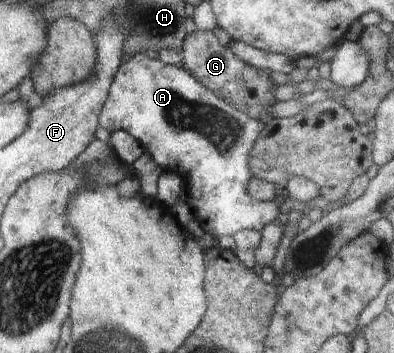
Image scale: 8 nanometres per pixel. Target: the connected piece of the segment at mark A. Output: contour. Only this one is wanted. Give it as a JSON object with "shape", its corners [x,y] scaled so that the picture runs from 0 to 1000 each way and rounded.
{"shape":[[[363,150],[320,161],[292,210],[272,286],[251,323],[249,357],[274,371],[312,368],[338,385],[360,425],[391,456],[398,473],[444,487],[464,513],[485,584],[510,649],[548,677],[566,666],[591,669],[617,649],[668,652],[698,620],[718,620],[723,586],[711,572],[662,569],[632,555],[627,530],[642,493],[632,465],[632,431],[647,408],[673,346],[647,340],[591,306],[566,280],[508,238],[464,190],[431,187],[406,167],[383,167]]]}

